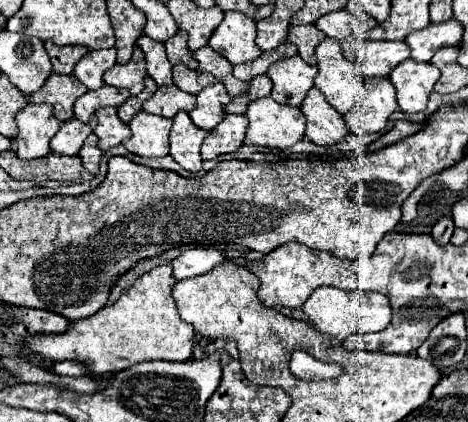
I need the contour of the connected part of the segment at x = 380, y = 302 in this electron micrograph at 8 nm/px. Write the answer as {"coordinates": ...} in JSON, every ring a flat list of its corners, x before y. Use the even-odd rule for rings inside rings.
{"coordinates":[[318,287,312,291,308,301,302,305,308,323,330,337,330,345,342,345,346,337,354,333,380,331,390,323,390,303,388,297,374,291,342,291,336,287]]}

